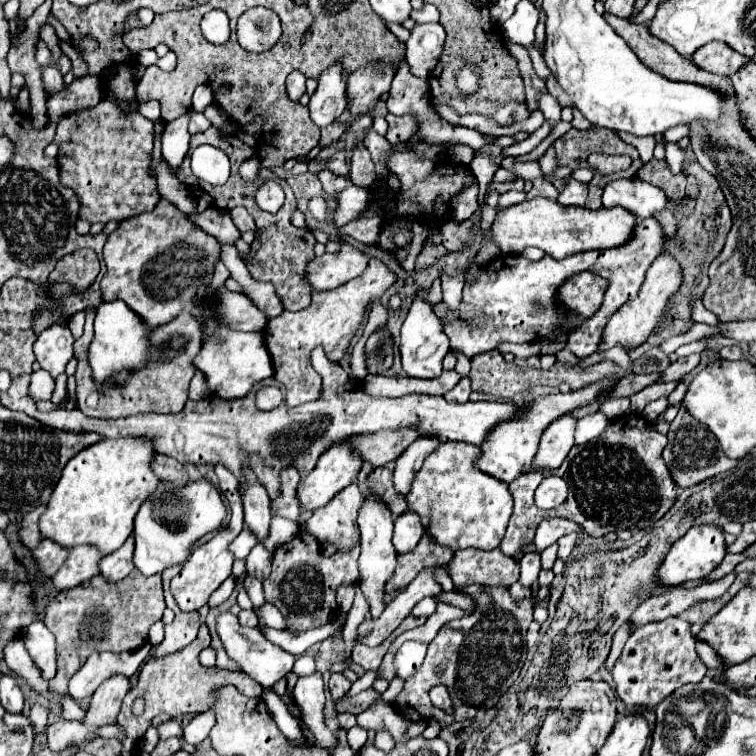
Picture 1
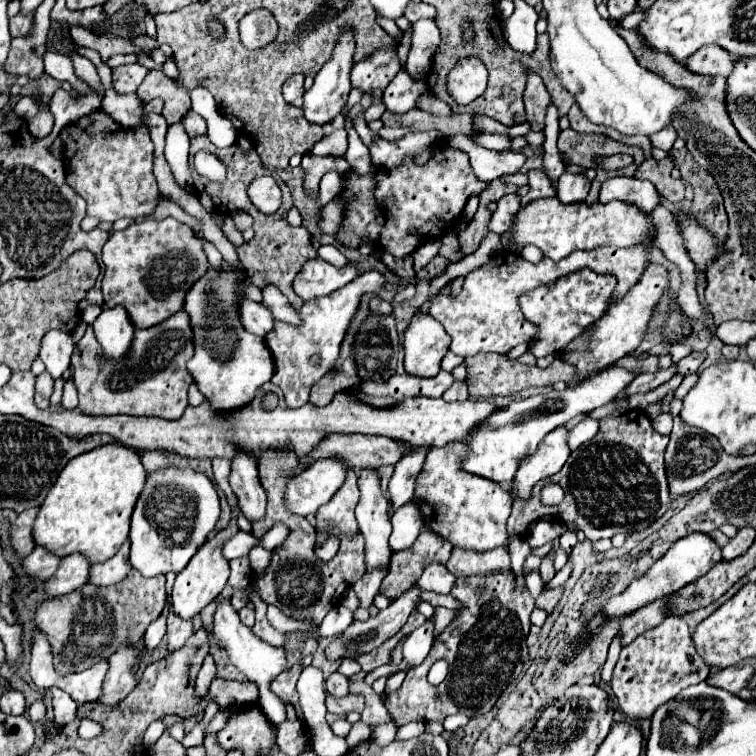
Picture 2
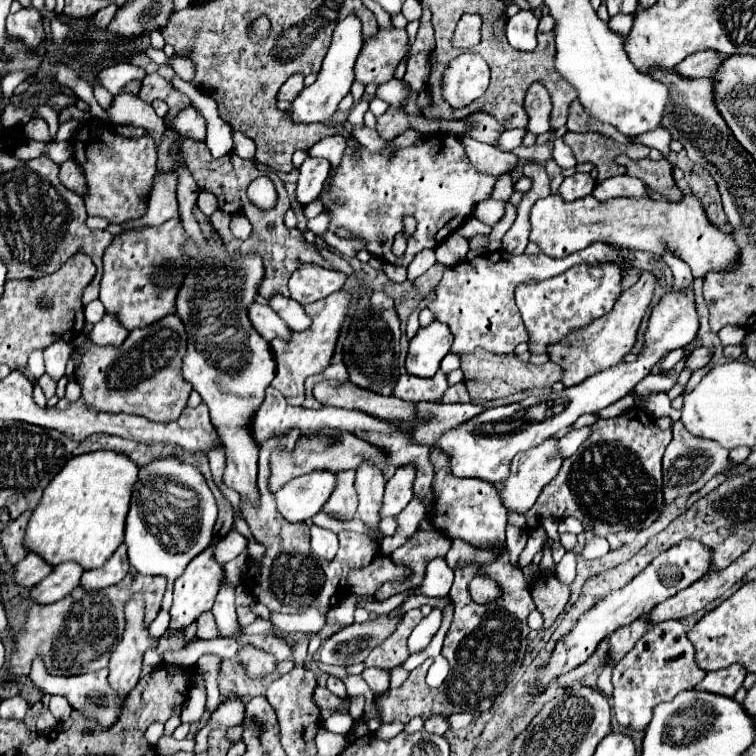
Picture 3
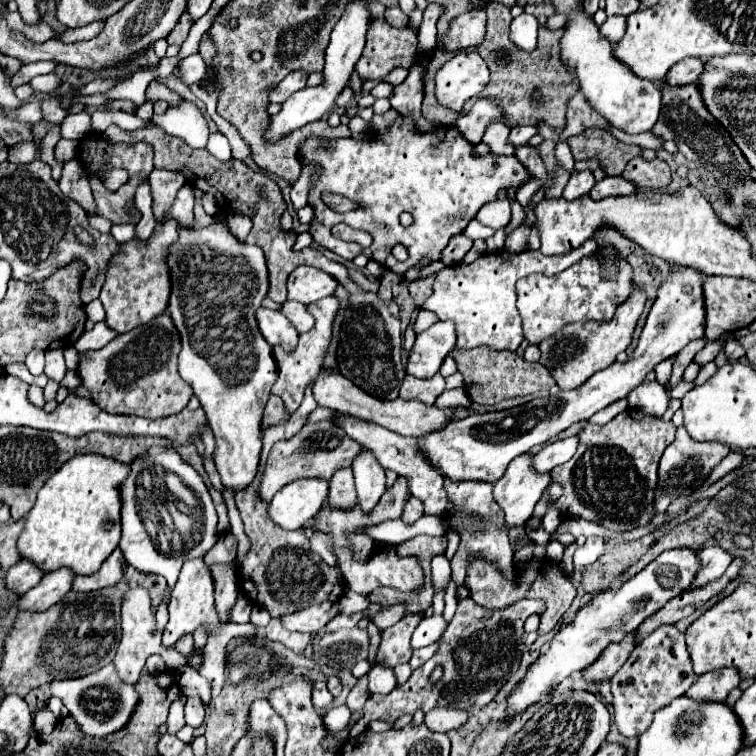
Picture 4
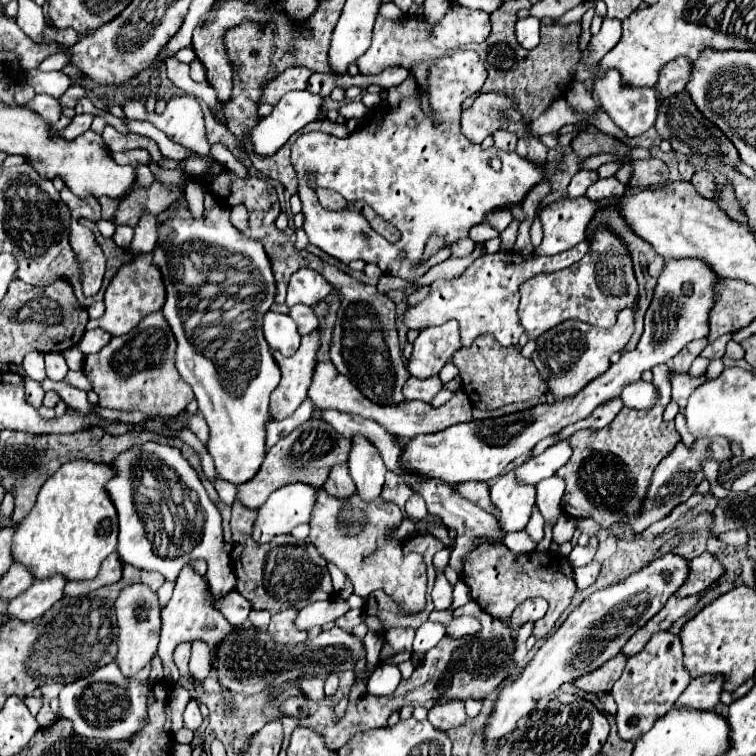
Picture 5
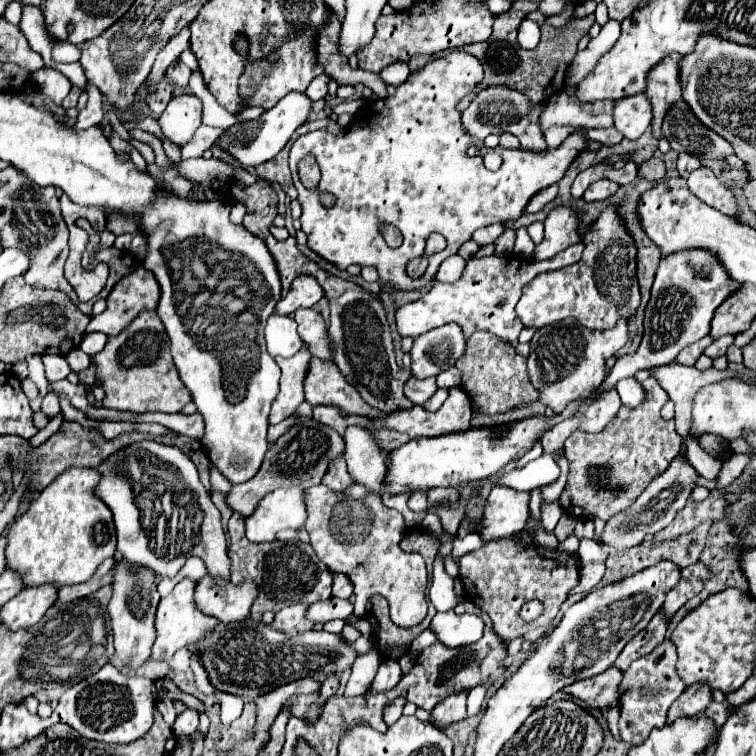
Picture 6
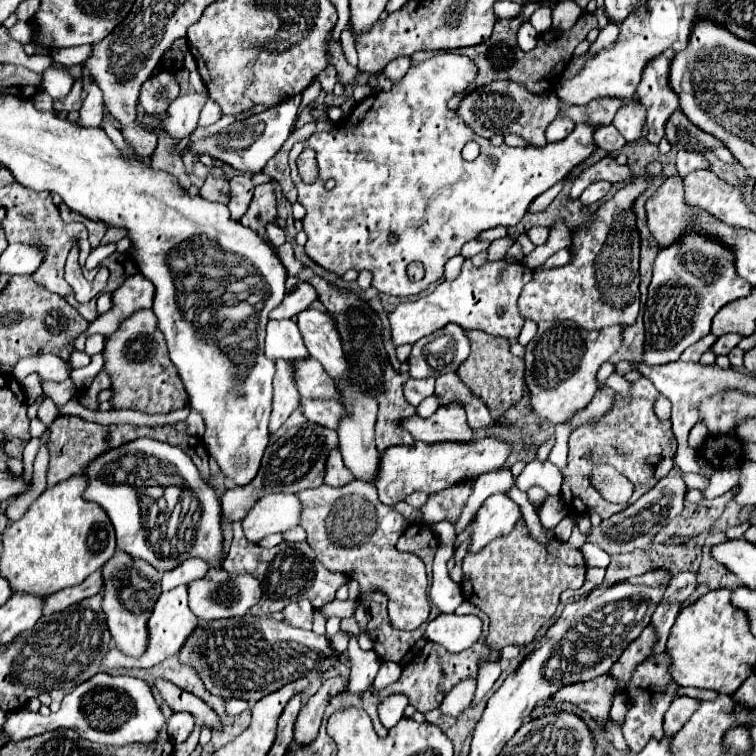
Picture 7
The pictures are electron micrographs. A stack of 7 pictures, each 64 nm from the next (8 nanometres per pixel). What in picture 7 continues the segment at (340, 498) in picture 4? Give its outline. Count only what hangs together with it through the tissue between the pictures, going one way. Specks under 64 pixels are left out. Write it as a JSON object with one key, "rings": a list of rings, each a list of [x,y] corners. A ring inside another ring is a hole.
{"rings":[[[338,450],[330,452],[328,460],[326,460],[326,476],[324,476],[324,484],[328,486],[344,486],[350,484],[354,480],[352,472],[344,466],[342,456]]]}

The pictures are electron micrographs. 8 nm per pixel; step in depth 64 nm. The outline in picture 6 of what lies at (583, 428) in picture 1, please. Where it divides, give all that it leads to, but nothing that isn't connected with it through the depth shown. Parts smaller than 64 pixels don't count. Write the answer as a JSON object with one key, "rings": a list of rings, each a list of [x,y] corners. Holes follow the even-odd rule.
{"rings":[[[562,452],[542,454],[540,458],[528,462],[524,468],[506,472],[496,484],[506,484],[516,490],[540,488],[542,484],[548,484],[560,476],[560,466],[558,466],[560,456],[562,456]]]}

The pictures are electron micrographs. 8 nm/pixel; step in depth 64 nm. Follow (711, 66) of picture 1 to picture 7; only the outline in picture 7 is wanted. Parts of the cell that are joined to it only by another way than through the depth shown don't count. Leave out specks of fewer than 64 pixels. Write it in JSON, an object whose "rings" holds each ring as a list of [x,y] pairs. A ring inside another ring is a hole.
{"rings":[[[664,50],[662,56],[656,56],[652,64],[644,68],[642,82],[636,90],[636,96],[648,110],[648,140],[652,144],[658,144],[664,138],[664,124],[678,108],[678,96],[668,84],[668,68],[674,54],[674,50]]]}

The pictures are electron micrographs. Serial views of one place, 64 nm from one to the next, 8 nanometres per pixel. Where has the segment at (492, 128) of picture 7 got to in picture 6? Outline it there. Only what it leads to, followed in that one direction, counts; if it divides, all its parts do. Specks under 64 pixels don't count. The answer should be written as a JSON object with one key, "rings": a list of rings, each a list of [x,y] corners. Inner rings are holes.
{"rings":[[[492,86],[492,88],[482,90],[472,100],[472,104],[462,112],[462,126],[476,140],[484,140],[488,134],[498,134],[498,126],[500,126],[500,132],[512,132],[520,140],[522,150],[546,152],[548,148],[546,148],[544,136],[538,126],[540,112],[542,112],[540,108],[530,108],[524,94],[510,90],[510,88],[504,88],[504,86]]]}

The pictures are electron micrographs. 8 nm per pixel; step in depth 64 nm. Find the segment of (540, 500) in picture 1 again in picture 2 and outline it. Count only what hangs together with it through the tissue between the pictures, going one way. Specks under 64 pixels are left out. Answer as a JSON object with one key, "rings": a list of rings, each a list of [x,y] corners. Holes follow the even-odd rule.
{"rings":[[[546,484],[544,486],[544,490],[542,490],[542,494],[540,494],[540,500],[542,500],[542,504],[546,504],[546,506],[554,506],[554,504],[560,504],[562,500],[564,500],[564,490],[562,490],[562,486],[560,484]]]}

